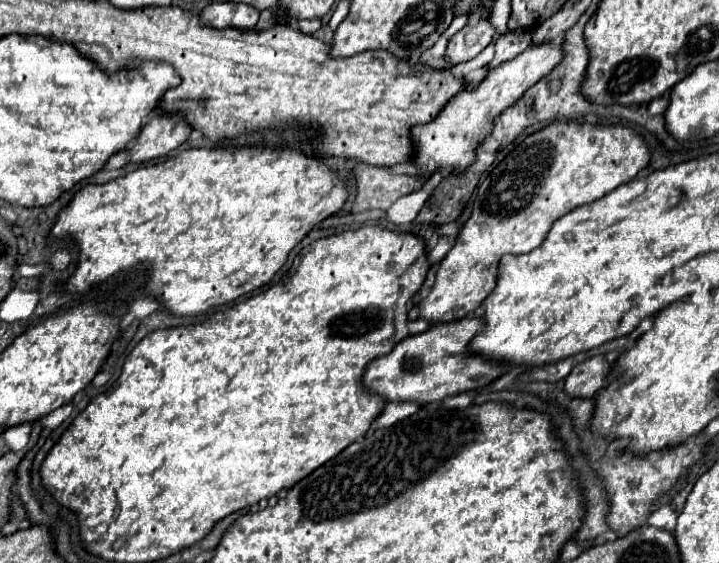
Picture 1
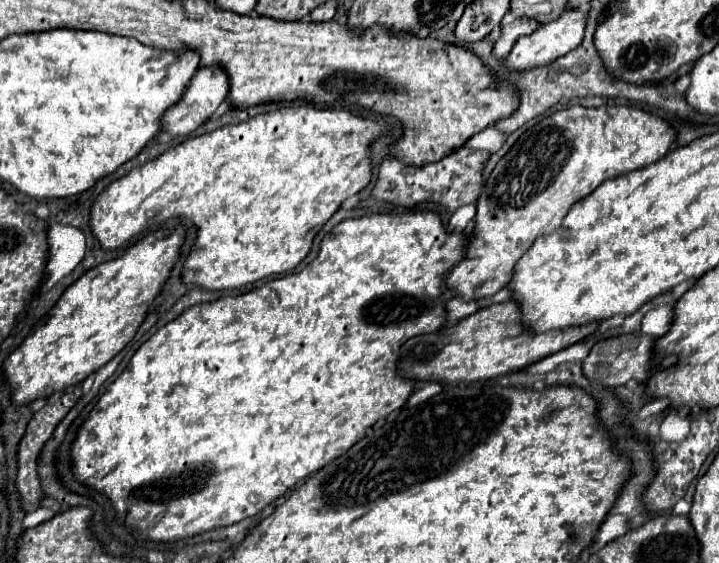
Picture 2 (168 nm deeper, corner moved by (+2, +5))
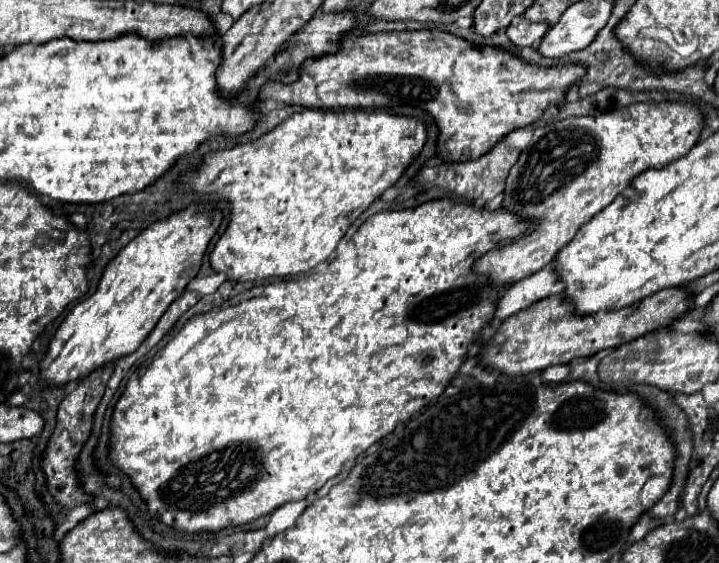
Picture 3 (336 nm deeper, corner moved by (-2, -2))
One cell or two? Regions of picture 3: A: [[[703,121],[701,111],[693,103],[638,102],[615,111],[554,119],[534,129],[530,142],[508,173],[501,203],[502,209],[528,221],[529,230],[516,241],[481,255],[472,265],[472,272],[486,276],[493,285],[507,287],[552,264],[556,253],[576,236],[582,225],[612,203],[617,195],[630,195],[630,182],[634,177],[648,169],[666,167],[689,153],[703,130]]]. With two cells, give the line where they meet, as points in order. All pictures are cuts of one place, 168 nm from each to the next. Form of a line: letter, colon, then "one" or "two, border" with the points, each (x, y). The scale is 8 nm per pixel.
A: one

